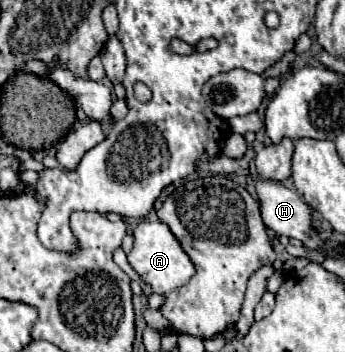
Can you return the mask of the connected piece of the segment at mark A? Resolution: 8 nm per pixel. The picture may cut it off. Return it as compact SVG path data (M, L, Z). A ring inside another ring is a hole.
M158 219L142 221L134 227L134 247L128 253L128 261L140 273L142 281L152 285L154 293L162 293L162 295L182 287L196 273L194 263L190 261L188 253L182 249L176 235L170 231L170 227L166 223L162 223Z

